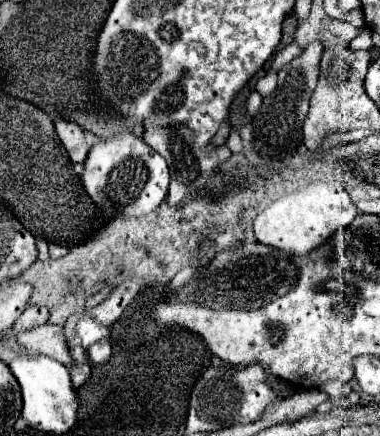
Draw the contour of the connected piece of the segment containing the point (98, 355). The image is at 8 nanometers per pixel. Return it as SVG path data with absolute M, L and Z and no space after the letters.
M104 338L100 342L96 342L94 346L90 346L88 350L90 354L90 362L92 364L100 364L100 362L106 362L110 358L110 342Z

